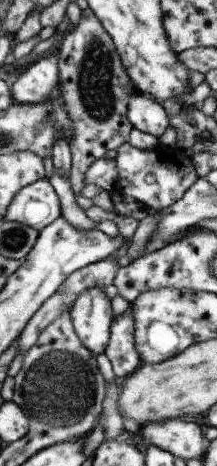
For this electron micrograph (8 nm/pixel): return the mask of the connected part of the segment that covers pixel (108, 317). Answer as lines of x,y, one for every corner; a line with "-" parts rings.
90,288
82,292
70,309
74,330
80,342
96,356
106,350
113,313
104,290

